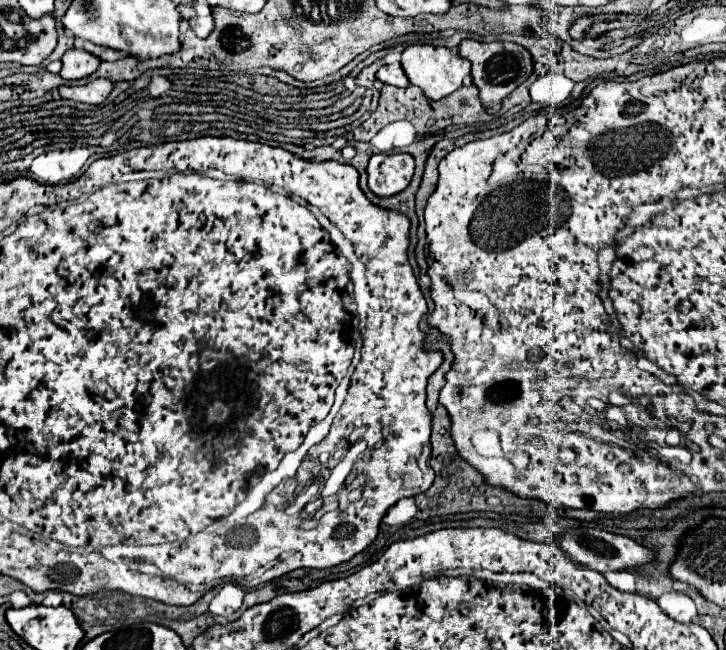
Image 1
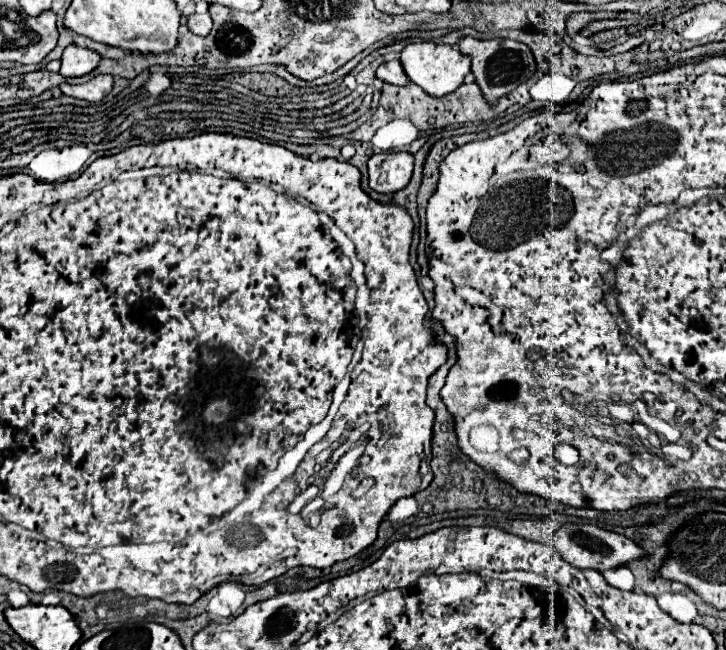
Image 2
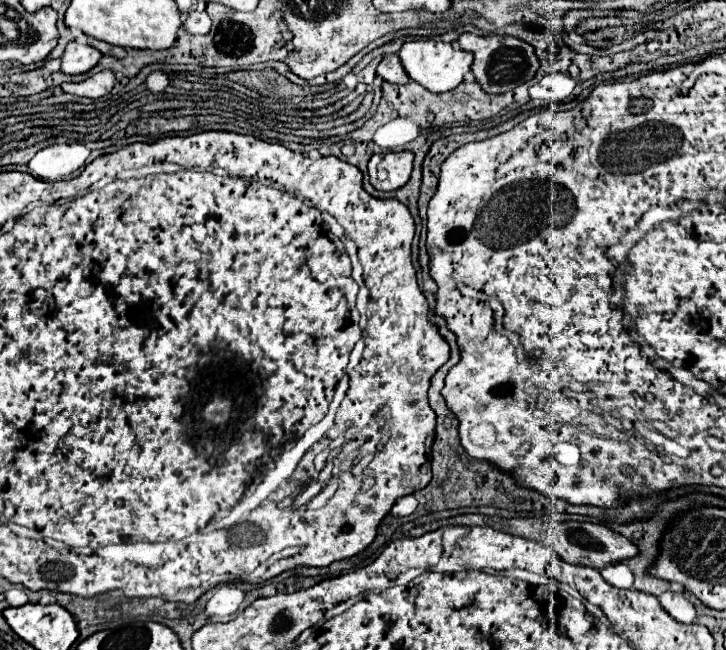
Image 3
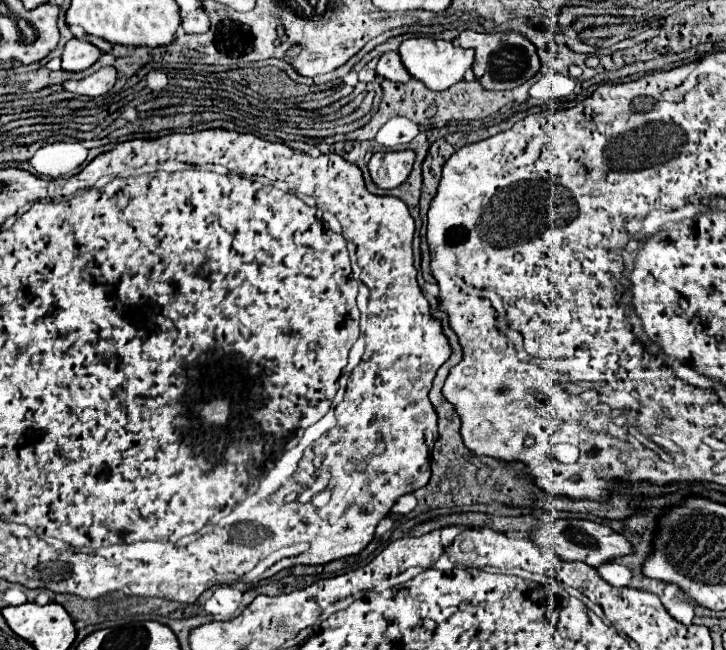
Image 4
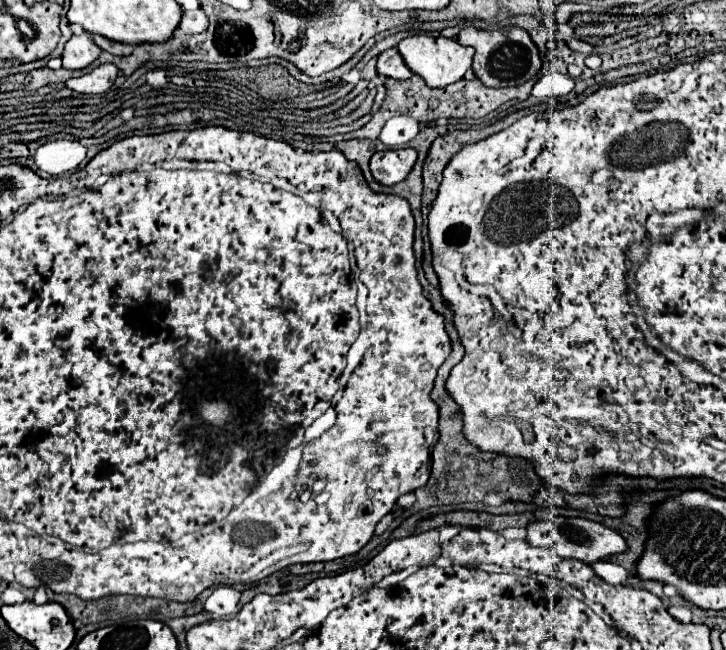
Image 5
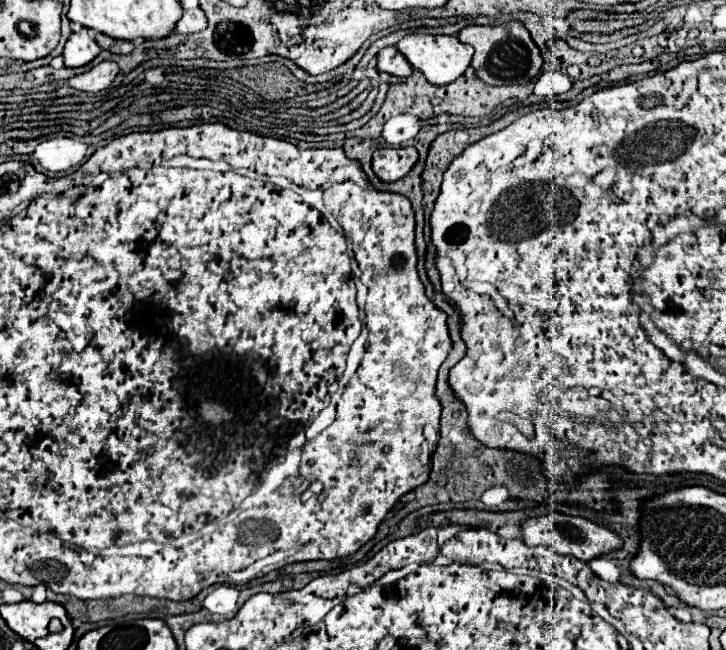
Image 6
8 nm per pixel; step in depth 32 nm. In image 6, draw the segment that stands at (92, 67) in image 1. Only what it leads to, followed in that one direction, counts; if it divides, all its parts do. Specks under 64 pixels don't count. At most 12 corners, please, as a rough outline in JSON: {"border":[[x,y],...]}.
{"border":[[88,30],[72,34],[64,46],[64,66],[80,68],[100,54]]}

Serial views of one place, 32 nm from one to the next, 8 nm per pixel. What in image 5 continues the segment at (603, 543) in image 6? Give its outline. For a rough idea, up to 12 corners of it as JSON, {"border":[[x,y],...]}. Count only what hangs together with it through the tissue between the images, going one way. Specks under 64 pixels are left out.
{"border":[[586,518],[528,526],[532,546],[584,564],[628,550],[618,532]]}

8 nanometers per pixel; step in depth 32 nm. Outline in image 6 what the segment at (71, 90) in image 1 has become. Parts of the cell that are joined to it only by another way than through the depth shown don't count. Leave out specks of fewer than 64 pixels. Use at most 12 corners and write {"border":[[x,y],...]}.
{"border":[[106,60],[70,78],[82,92],[100,92],[114,82],[118,64]]}

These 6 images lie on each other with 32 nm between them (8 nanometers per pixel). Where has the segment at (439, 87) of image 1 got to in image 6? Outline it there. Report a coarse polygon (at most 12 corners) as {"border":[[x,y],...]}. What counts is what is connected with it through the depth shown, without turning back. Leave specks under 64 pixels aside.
{"border":[[408,34],[396,48],[434,86],[460,78],[474,48]]}

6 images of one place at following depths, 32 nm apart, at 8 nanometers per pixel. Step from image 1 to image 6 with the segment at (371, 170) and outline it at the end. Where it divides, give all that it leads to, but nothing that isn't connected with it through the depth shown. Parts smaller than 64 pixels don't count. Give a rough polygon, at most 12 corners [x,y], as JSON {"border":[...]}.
{"border":[[382,148],[372,170],[396,182],[412,170],[416,148]]}

